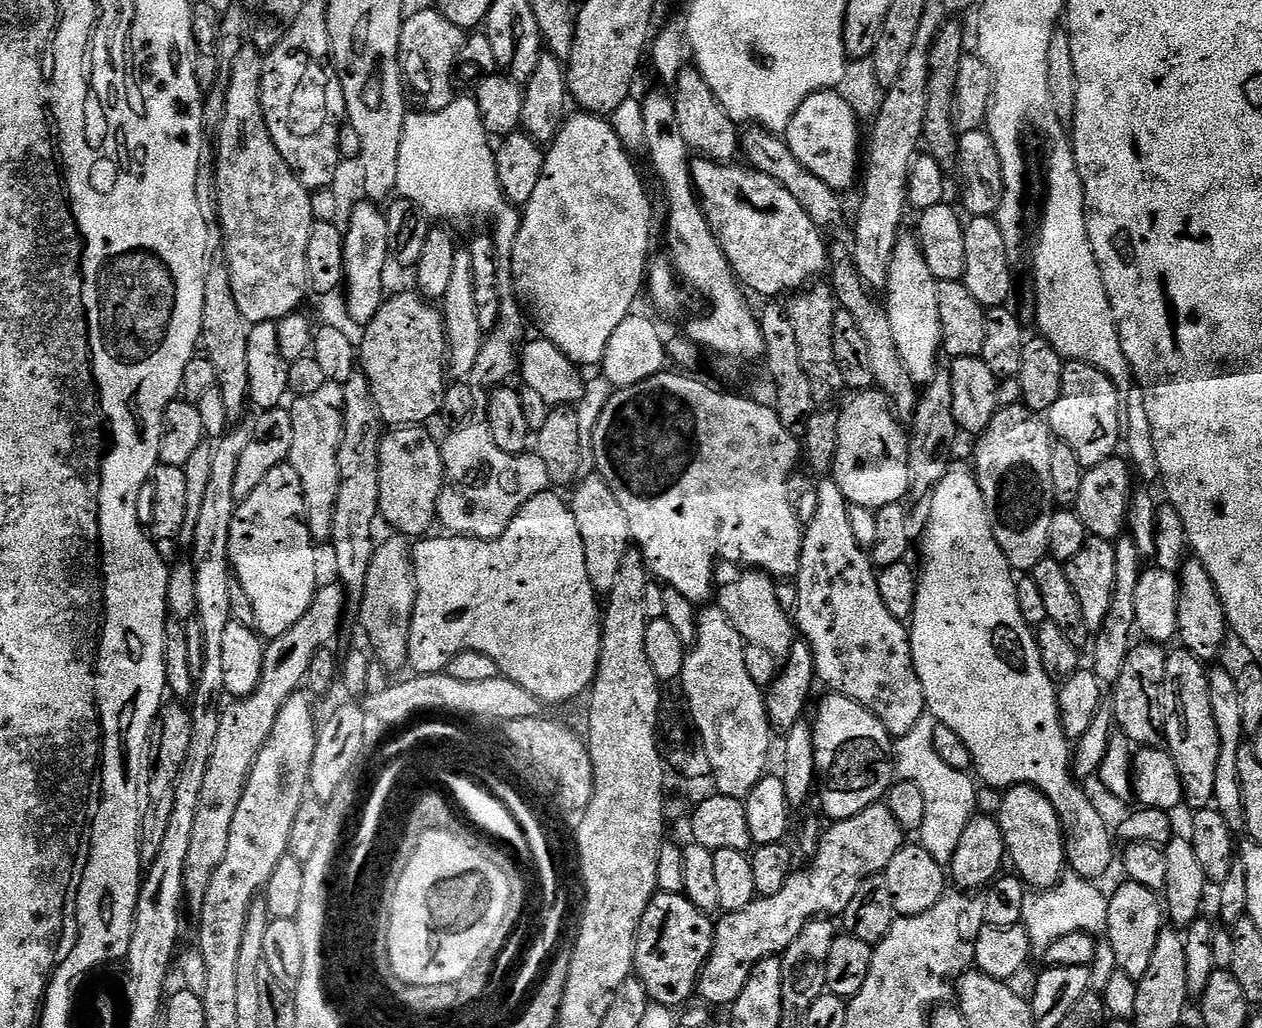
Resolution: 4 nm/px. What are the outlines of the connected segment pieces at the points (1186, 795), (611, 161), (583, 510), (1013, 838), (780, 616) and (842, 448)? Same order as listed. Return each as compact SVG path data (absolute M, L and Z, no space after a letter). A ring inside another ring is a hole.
M1183 650L1168 652L1164 665L1160 667L1158 677L1158 720L1162 725L1162 744L1172 757L1176 773L1180 777L1183 799L1189 804L1189 809L1209 807L1214 794L1214 766L1218 766L1220 757L1220 739L1214 722L1214 714L1208 697L1208 672L1205 665L1196 657L1188 655Z
M583 110L577 113L561 123L547 145L538 186L534 186L534 194L522 206L520 229L512 243L510 259L513 290L530 316L532 311L540 327L539 335L558 346L573 364L585 366L603 361L610 334L633 311L636 295L641 295L646 280L644 255L652 236L652 204L632 165L633 157L622 146L615 127L603 115Z
M599 473L590 474L575 485L577 488L572 500L570 496L568 505L572 509L575 526L579 530L580 542L584 547L584 566L588 580L597 593L604 594L612 587L630 537L625 531L624 516L620 512L613 492L606 486Z
M1029 784L1003 789L1001 796L1004 797L994 811L994 819L1000 828L1007 863L1012 863L1011 871L1032 890L1043 890L1059 883L1065 871L1064 864L1066 868L1064 834L1051 802L1043 792Z
M744 570L741 573L737 580L730 581L721 590L719 611L734 626L745 645L753 644L773 657L783 657L792 649L794 624L789 617L788 620L784 617L784 612L780 609L780 600L776 597L775 586L772 585L775 584L773 577L759 570Z
M860 390L853 396L856 397L845 406L844 413L842 411L839 413L836 422L836 461L832 463L830 476L831 479L835 480L838 490L841 491L848 504L857 504L863 508L871 508L873 510L885 508L887 504L893 503L894 500L894 496L892 496L892 472L898 471L899 468L901 471L902 468L902 428L900 432L899 426L896 425L898 423L897 417L889 405L888 397L883 392L879 390Z

